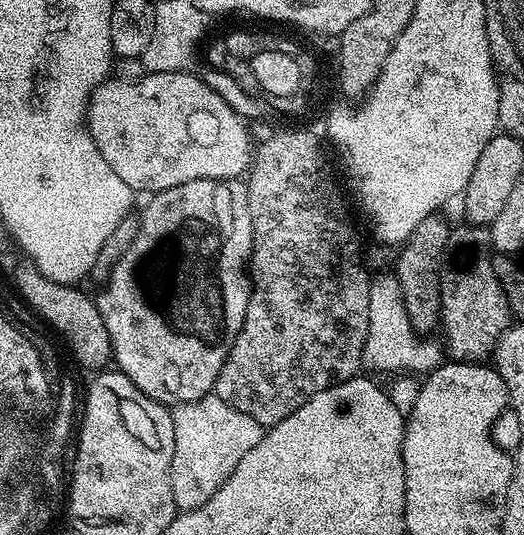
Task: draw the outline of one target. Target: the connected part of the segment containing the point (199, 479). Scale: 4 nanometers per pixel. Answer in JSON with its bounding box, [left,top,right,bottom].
[171,396,265,512]

